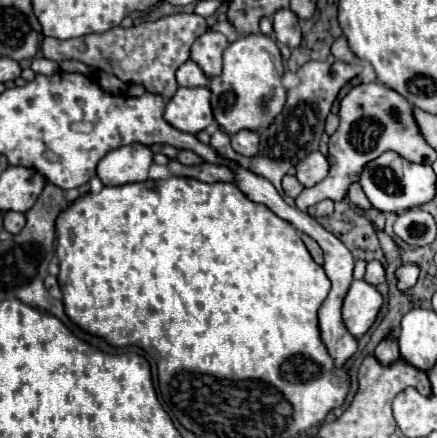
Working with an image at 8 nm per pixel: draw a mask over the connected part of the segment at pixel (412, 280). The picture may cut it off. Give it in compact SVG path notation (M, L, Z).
M401 263L395 269L395 279L397 279L397 289L401 293L409 293L411 287L415 287L415 283L419 281L421 269L417 263Z

